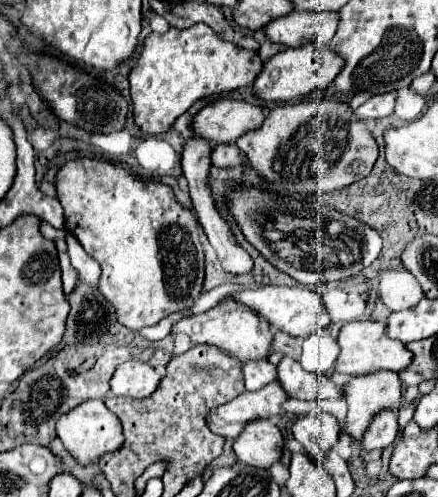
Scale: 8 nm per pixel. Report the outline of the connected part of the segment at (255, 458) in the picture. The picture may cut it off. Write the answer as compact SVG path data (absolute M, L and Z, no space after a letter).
M270 420L250 422L244 428L244 434L240 434L234 442L234 452L242 464L264 470L282 458L282 448L284 436Z

